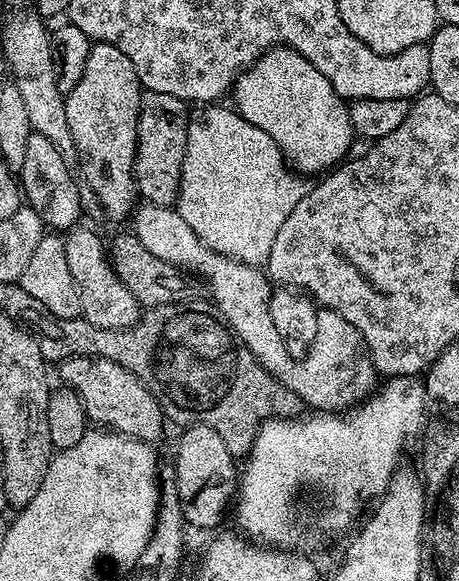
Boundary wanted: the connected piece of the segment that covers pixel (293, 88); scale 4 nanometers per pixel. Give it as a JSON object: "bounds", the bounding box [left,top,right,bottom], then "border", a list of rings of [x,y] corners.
{"bounds":[234,46,353,178],"border":[[[286,46],[267,49],[250,68],[236,75],[234,96],[234,111],[245,118],[245,122],[253,122],[257,130],[265,130],[298,175],[310,178],[314,172],[326,173],[348,155],[353,137],[348,101],[339,96],[329,78],[325,78],[309,58],[297,54],[297,50]]]}

